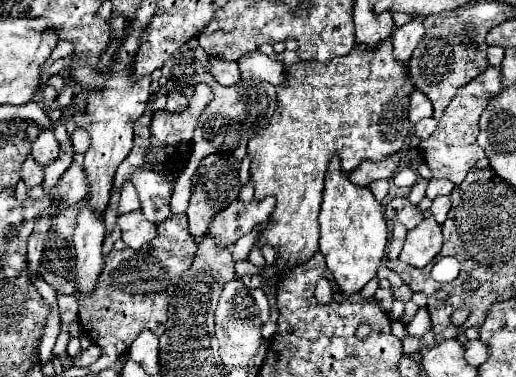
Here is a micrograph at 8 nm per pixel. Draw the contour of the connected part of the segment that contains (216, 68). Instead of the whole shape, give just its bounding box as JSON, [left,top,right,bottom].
[205,56,239,86]

